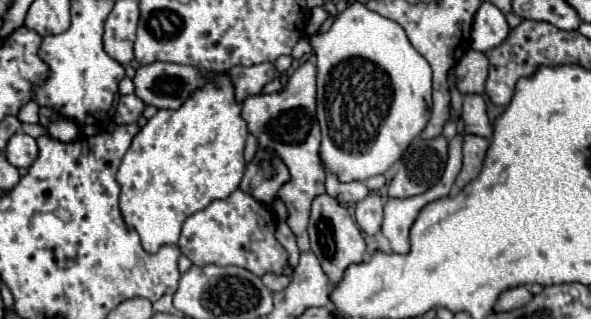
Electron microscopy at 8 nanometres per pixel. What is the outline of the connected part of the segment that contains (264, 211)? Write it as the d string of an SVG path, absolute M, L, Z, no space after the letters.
M237 189L227 199L215 199L211 205L191 215L183 225L177 245L181 253L189 257L197 267L215 263L243 267L257 277L263 277L267 273L291 277L289 257L283 245L275 239L275 229L277 221L271 207L259 203L253 195Z

